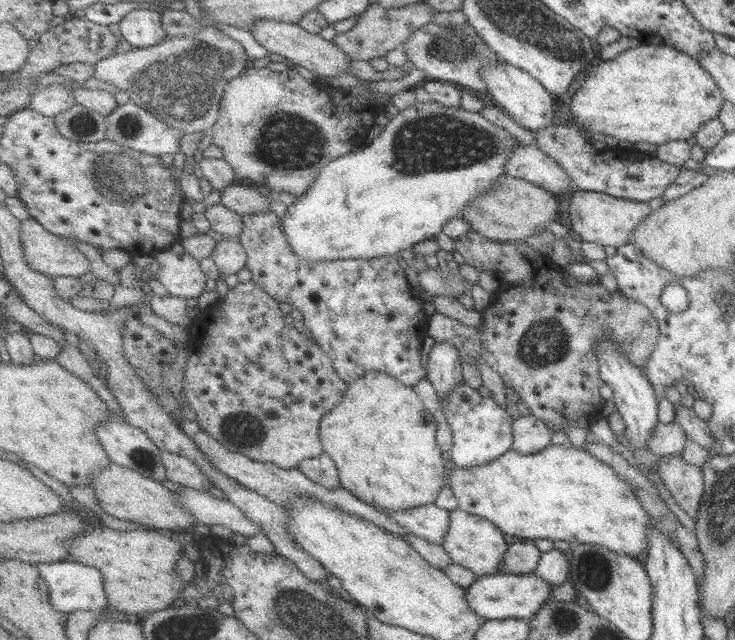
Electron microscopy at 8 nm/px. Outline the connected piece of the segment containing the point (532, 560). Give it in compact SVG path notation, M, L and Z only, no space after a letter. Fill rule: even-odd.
M531 540L510 544L501 564L501 572L519 575L533 573L541 562L541 556L543 552Z

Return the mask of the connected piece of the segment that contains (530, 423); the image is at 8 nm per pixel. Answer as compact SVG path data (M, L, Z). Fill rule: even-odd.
M533 414L514 420L513 449L521 454L537 454L558 441L558 432Z

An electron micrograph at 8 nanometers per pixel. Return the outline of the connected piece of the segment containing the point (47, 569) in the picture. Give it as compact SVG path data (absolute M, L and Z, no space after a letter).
M70 561L39 563L37 568L50 585L50 601L55 610L72 613L81 610L99 612L104 608L110 608L104 585L105 577L99 569Z

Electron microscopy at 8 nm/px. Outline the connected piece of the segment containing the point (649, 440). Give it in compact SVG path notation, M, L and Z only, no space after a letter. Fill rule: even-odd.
M673 422L669 424L657 423L650 430L646 438L646 447L652 456L670 455L679 453L684 447L684 438L687 437L680 426Z

